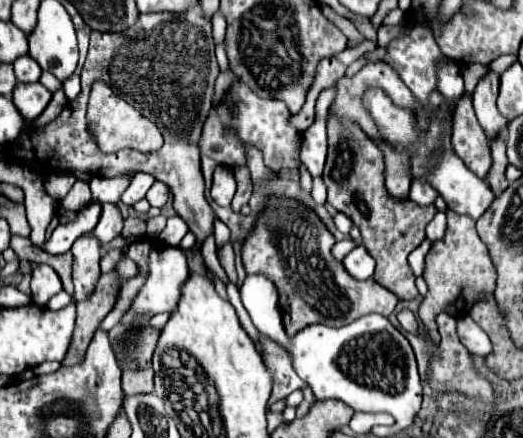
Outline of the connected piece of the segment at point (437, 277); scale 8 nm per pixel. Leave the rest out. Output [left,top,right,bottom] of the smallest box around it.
[419,210,495,344]

